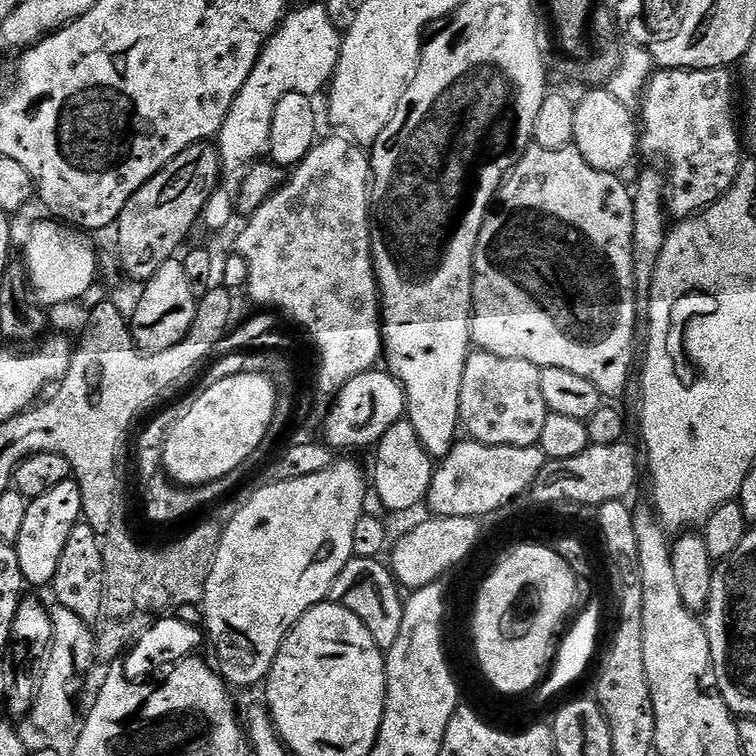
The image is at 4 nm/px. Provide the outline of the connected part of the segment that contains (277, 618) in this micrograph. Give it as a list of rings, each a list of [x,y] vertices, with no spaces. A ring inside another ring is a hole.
[[[337,459],[321,472],[271,483],[258,489],[233,514],[232,521],[223,525],[210,578],[204,587],[202,628],[207,639],[212,639],[217,658],[228,667],[223,669],[222,676],[229,685],[259,685],[294,625],[315,604],[328,600],[334,578],[353,557],[354,526],[358,526],[358,518],[366,512],[364,476],[359,466],[348,460]]]

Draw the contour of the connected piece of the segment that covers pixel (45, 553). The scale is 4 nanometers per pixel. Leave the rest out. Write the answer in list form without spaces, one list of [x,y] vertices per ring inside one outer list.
[[[75,479],[58,482],[54,490],[46,490],[38,498],[28,502],[26,519],[22,521],[22,534],[18,534],[15,542],[18,554],[18,566],[22,566],[25,585],[36,588],[51,585],[54,574],[58,570],[58,558],[62,558],[62,550],[66,550],[66,542],[70,539],[70,530],[81,523],[84,514],[82,506],[82,490]]]

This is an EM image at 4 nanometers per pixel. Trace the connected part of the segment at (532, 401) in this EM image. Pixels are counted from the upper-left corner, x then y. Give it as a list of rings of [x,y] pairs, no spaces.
[[[479,350],[469,351],[460,391],[460,422],[471,439],[490,446],[537,446],[549,410],[542,398],[538,366],[518,358],[498,358]]]

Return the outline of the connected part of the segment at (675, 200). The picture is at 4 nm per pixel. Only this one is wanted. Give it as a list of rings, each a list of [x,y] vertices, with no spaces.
[[[726,68],[692,71],[686,69],[656,70],[651,73],[651,79],[643,91],[642,103],[638,108],[638,152],[641,157],[643,155],[649,156],[652,160],[665,160],[668,163],[669,172],[668,176],[666,175],[666,208],[677,221],[686,220],[688,217],[704,211],[705,208],[710,208],[715,200],[722,199],[732,189],[733,184],[736,182],[736,176],[740,172],[742,163],[742,155],[740,156],[740,152],[742,153],[742,132],[738,127],[738,116],[736,120],[736,100],[732,97],[732,74]]]

